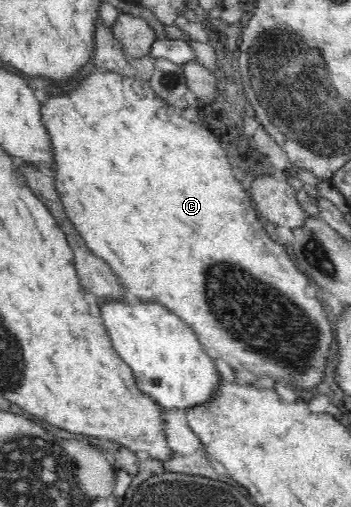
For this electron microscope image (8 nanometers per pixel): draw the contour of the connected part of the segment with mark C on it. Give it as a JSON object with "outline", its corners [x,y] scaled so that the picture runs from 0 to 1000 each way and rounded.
{"outline":[[[274,140],[242,150],[214,178],[179,185],[145,185],[114,209],[120,239],[142,264],[142,278],[154,306],[157,347],[151,363],[177,396],[185,426],[202,434],[225,462],[242,471],[248,485],[288,507],[313,527],[330,552],[345,552],[368,578],[382,580],[405,600],[453,600],[476,607],[538,641],[575,679],[581,692],[610,710],[630,710],[658,722],[664,730],[704,730],[726,742],[766,742],[778,750],[806,750],[835,765],[897,765],[926,742],[937,686],[949,679],[949,651],[937,631],[926,627],[920,604],[903,588],[875,584],[880,568],[877,544],[869,544],[852,527],[835,525],[823,513],[829,505],[821,485],[789,479],[769,467],[744,432],[738,418],[721,414],[718,389],[698,379],[664,339],[652,320],[650,300],[632,280],[575,245],[544,241],[519,229],[507,211],[473,203],[433,176],[425,162],[393,152],[359,154],[328,142]]]}

